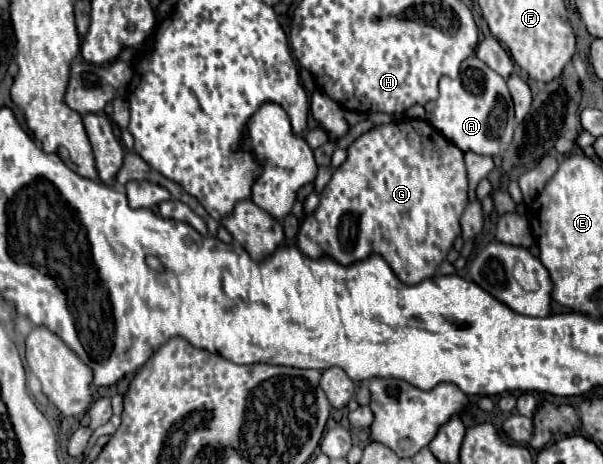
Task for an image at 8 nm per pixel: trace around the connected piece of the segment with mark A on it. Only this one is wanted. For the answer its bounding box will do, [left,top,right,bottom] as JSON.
[426,55,514,155]

